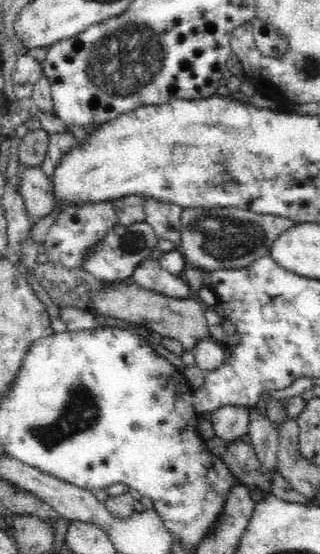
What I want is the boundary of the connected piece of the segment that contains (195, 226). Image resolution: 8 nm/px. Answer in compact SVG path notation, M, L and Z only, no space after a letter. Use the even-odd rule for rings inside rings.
M192 207L183 208L180 213L180 246L175 246L185 258L187 268L203 269L206 272L220 269L242 268L252 264L253 260L269 254L272 244L277 238L291 226L300 222L294 222L289 218L274 216L272 214L258 214L234 207Z

